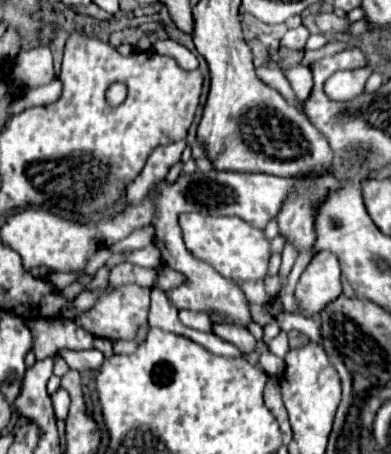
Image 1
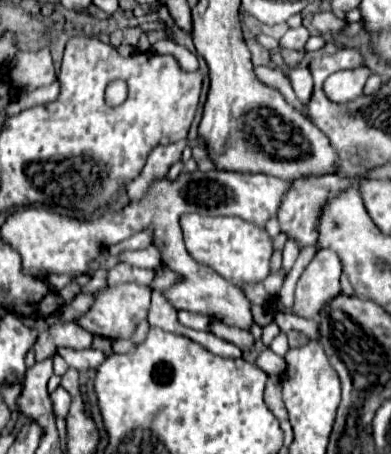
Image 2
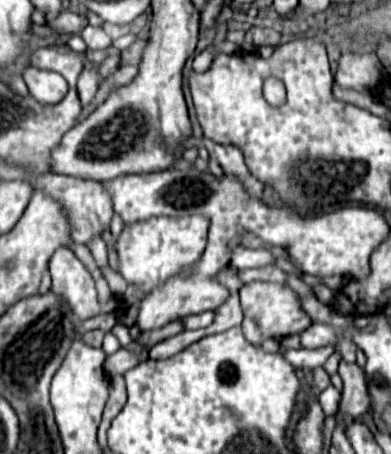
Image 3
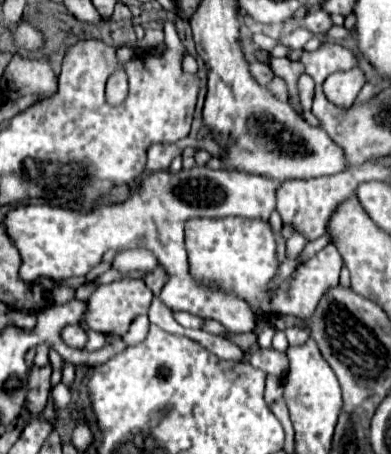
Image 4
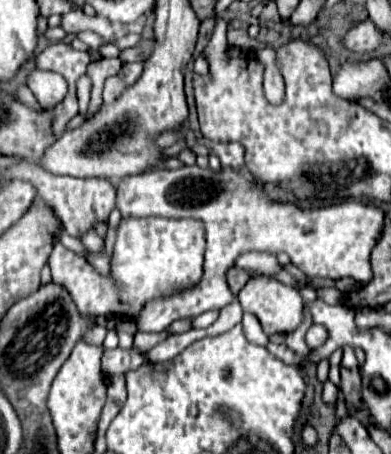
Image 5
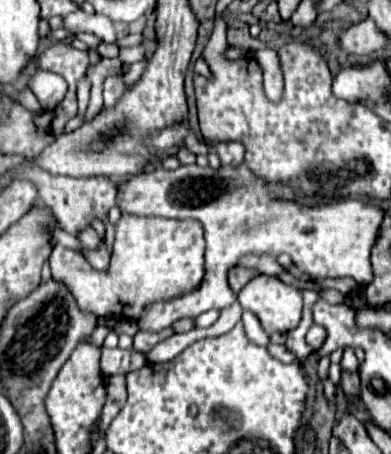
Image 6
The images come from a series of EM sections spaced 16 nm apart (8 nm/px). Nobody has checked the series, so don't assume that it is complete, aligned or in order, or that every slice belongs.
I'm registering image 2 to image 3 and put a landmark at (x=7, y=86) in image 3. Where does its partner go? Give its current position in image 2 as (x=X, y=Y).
(x=383, y=86)

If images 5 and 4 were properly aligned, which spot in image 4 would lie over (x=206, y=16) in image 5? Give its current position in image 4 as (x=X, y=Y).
(x=184, y=16)

